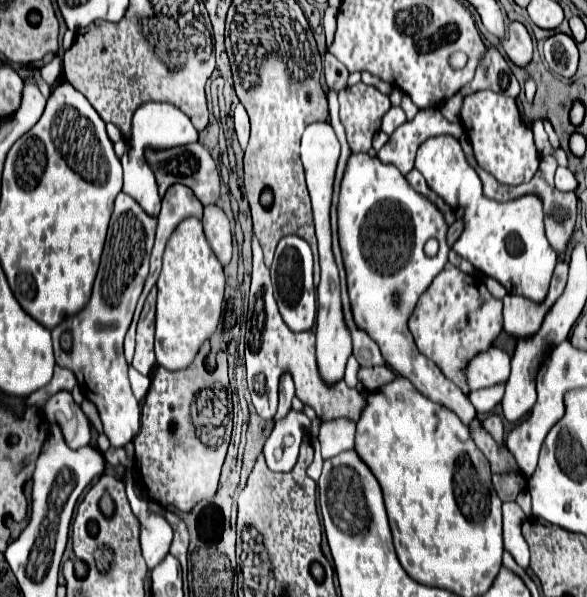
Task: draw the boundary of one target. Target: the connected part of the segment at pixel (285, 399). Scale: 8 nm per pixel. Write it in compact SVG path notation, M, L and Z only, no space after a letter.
M284 375L280 379L280 405L274 415L274 421L280 421L288 415L288 411L292 409L292 399L294 399L294 381L290 375Z

